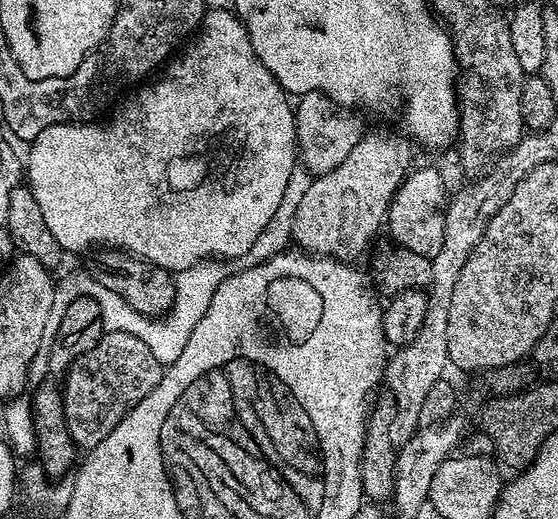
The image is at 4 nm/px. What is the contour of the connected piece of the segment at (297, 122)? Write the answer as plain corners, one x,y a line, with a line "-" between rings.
319,89
302,93
299,98
294,110
294,126
298,132
297,156
312,175
332,171
340,163
344,163
348,151
352,151
356,143
360,143
364,132
363,114
349,107
338,105

